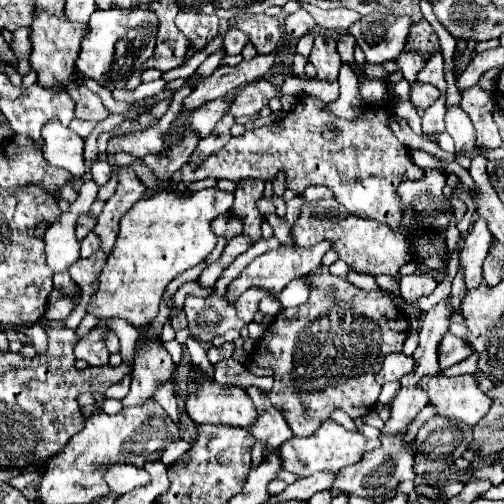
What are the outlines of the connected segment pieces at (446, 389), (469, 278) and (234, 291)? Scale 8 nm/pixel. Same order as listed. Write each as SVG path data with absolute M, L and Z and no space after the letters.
M475 374L461 376L427 376L421 384L429 392L429 400L437 406L437 414L463 420L475 426L491 408L491 398L479 388Z
M481 218L473 224L473 230L465 238L465 248L461 252L461 266L465 272L467 288L477 288L481 284L481 264L487 256L493 236L487 228L487 222Z
M323 240L315 246L309 246L309 248L303 248L303 246L279 246L277 250L269 250L261 256L257 256L241 274L237 280L233 280L227 288L227 300L237 300L247 288L251 286L259 286L259 288L267 288L273 296L279 294L291 280L297 280L297 278L303 278L305 274L309 274L311 270L315 270L317 266L321 266L321 258L325 256L327 250L331 250L333 242L329 240Z

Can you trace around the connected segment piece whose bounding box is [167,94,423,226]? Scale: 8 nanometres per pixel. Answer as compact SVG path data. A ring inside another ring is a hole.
M303 94L299 96L299 100L295 102L293 110L283 114L281 118L277 118L275 122L261 126L261 128L253 128L247 130L243 136L231 138L221 150L213 152L209 156L209 160L205 158L197 168L191 168L189 162L185 162L169 180L167 186L175 188L175 186L189 186L193 182L199 182L203 178L229 178L229 180L243 180L243 178L261 178L263 182L275 182L277 174L283 172L285 174L285 188L291 188L297 194L303 194L303 190L307 186L327 186L329 190L333 190L335 198L339 204L343 204L347 208L347 212L351 212L353 216L359 218L375 218L379 222L385 224L401 224L403 218L403 210L397 202L397 186L403 180L417 180L423 176L423 170L419 166L413 164L409 150L395 138L393 130L389 128L391 124L391 112L385 104L371 104L363 110L361 118L357 120L343 120L333 116L331 112L327 112L327 104L321 102L315 96ZM327 124L333 124L337 128L337 140L327 142L323 140L323 128Z

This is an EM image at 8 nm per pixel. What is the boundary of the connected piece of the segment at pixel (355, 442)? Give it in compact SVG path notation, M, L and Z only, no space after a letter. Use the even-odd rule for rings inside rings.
M325 420L315 434L311 434L307 438L295 436L295 438L283 442L279 448L279 454L283 458L283 468L299 474L303 478L303 476L311 476L319 470L335 470L337 472L345 466L351 466L351 464L359 462L365 452L369 452L371 448L377 448L377 446L379 446L379 440L367 440L365 436L361 436L355 430L347 430L333 420Z

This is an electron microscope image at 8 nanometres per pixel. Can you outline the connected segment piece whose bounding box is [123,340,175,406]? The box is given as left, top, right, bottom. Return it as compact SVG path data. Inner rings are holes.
M153 340L147 348L137 350L131 372L131 392L123 398L123 406L145 404L157 386L171 376L173 360L159 340Z

